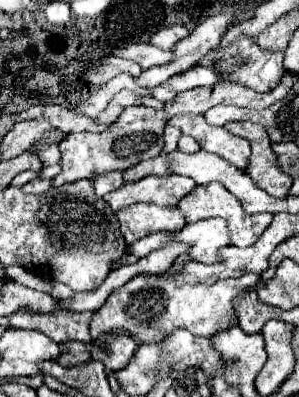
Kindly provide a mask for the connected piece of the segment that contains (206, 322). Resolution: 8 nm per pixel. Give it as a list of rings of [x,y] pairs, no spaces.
[[[136,275],[132,281],[116,289],[90,321],[90,335],[128,333],[136,343],[156,343],[174,329],[188,329],[194,335],[212,337],[218,329],[236,323],[232,299],[244,289],[252,289],[258,275],[242,275],[242,279],[226,279],[214,285],[182,285],[176,287],[170,277]]]

